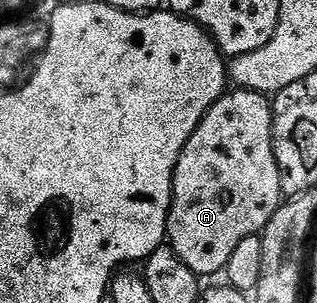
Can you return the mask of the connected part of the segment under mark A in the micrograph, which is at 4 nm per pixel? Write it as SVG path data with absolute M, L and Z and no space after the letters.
M231 89L212 104L196 132L192 132L184 152L180 152L180 160L174 169L174 195L170 201L166 236L176 256L180 256L196 275L221 275L240 240L253 234L261 235L276 208L284 201L282 177L274 155L273 115L272 102L267 95Z

